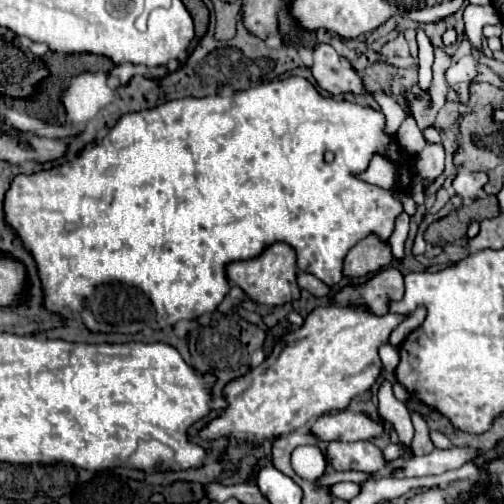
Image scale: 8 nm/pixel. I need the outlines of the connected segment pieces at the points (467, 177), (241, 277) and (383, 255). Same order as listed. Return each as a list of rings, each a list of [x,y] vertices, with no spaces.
[[[459,172],[455,182],[453,182],[453,188],[463,200],[475,200],[477,192],[483,190],[485,184],[487,184],[487,174],[485,172],[477,172],[477,174]]]
[[[273,244],[257,258],[231,262],[227,266],[227,276],[251,300],[265,304],[265,306],[281,306],[285,302],[299,300],[299,296],[301,296],[301,288],[297,284],[297,254],[287,244]]]
[[[375,234],[361,240],[357,246],[353,246],[345,258],[343,264],[343,276],[345,278],[365,278],[371,276],[391,264],[391,248],[385,242],[379,242]]]

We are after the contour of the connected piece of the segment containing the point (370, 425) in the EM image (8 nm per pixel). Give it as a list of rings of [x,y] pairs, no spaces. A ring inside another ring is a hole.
[[[333,412],[319,416],[313,434],[319,434],[323,442],[357,442],[381,436],[385,432],[385,422],[381,418],[371,418],[363,412]]]

